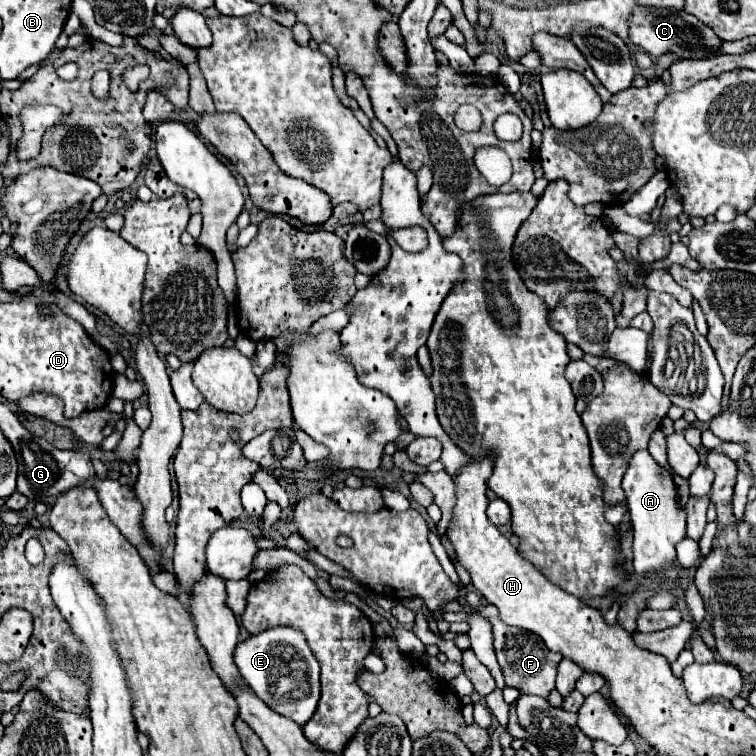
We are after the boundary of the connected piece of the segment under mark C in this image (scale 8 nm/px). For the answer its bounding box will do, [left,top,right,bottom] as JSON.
[629,5,721,59]

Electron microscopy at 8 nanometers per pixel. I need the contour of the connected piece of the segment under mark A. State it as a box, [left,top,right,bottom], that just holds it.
[623,449,685,577]

